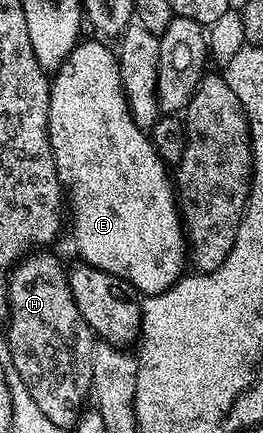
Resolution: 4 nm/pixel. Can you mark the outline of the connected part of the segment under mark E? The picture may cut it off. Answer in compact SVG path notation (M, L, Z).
M82 39L67 54L57 70L52 73L49 85L49 145L53 151L53 160L57 164L57 176L61 180L61 187L67 193L68 207L69 204L73 207L73 240L77 243L78 254L81 255L78 257L84 263L116 276L122 282L128 282L138 293L145 296L154 296L160 292L166 292L176 280L181 279L187 268L187 245L185 242L185 229L181 222L179 201L174 181L171 179L170 169L159 158L152 139L146 135L142 128L135 126L129 103L125 97L125 88L121 84L116 51L110 45L108 48L107 45L100 44L100 42L105 43L100 39L97 40Z

